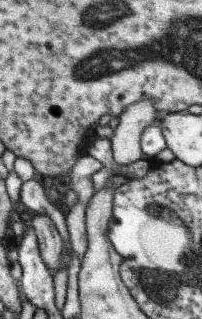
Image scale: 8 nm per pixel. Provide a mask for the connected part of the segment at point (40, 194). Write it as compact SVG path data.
M37 176L23 182L23 185L21 185L20 202L38 214L45 213L45 215L49 215L48 217L55 223L57 231L63 239L63 246L65 246L63 256L65 256L71 248L70 233L66 221L67 216L58 211L57 207L49 201L49 197L47 197L47 193L45 193L45 189L43 189L43 185Z

